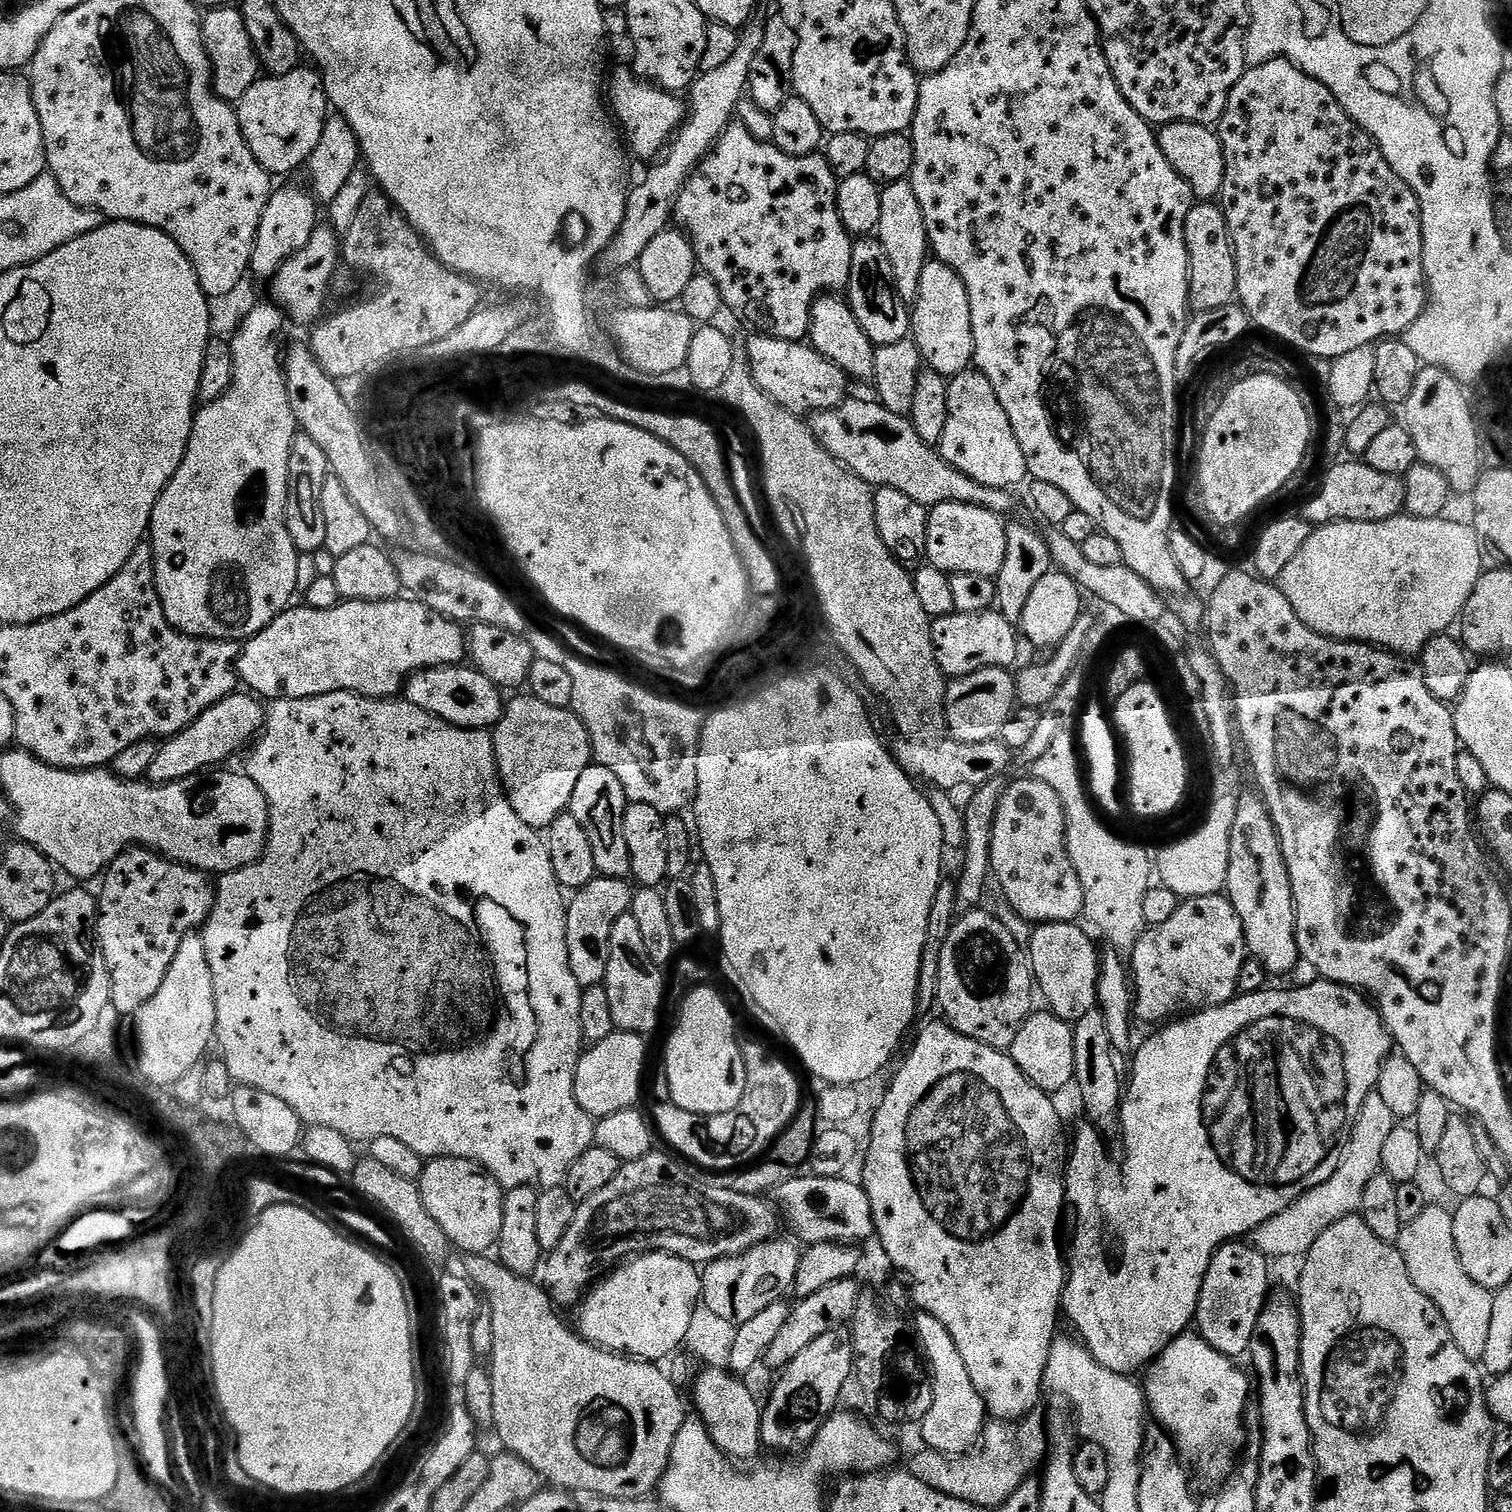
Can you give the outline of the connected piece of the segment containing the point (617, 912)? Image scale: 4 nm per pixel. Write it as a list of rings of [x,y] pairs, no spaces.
[[[597,875],[595,880],[573,895],[576,896],[573,900],[571,897],[570,903],[567,905],[566,944],[570,954],[570,970],[574,970],[574,978],[580,983],[581,989],[603,985],[606,978],[606,966],[610,962],[610,933],[614,931],[614,922],[618,922],[618,918],[622,918],[622,914],[630,911],[633,891],[633,885],[628,880]]]

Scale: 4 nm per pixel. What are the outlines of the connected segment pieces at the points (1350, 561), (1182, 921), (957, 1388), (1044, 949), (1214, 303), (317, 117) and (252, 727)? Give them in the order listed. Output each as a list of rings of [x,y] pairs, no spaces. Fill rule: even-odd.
[[[1401,514],[1382,522],[1340,520],[1336,524],[1321,524],[1313,531],[1306,546],[1302,546],[1302,550],[1298,550],[1298,554],[1294,554],[1294,562],[1290,562],[1290,566],[1286,566],[1286,570],[1280,575],[1278,587],[1290,602],[1290,606],[1294,606],[1294,614],[1298,614],[1298,618],[1302,618],[1302,622],[1306,622],[1306,626],[1310,626],[1310,630],[1314,630],[1318,634],[1329,636],[1332,640],[1347,640],[1353,644],[1372,644],[1375,648],[1385,648],[1387,652],[1395,652],[1397,656],[1405,658],[1419,657],[1423,653],[1424,647],[1435,636],[1445,635],[1451,629],[1448,627],[1451,624],[1453,627],[1464,615],[1466,602],[1470,602],[1470,598],[1474,594],[1474,586],[1478,586],[1480,573],[1486,568],[1484,556],[1480,553],[1482,540],[1477,529],[1472,526],[1467,528],[1466,525],[1459,524],[1456,520],[1448,519],[1435,520],[1434,518],[1418,518]]]
[[[1227,895],[1194,896],[1181,903],[1170,922],[1162,922],[1162,926],[1157,928],[1149,927],[1132,949],[1130,959],[1130,976],[1134,981],[1134,1012],[1146,1023],[1159,1025],[1193,1010],[1217,1008],[1219,1004],[1233,999],[1238,992],[1240,971],[1246,959],[1242,922]]]
[[[927,1314],[917,1315],[914,1327],[920,1338],[920,1345],[924,1348],[924,1354],[930,1369],[932,1381],[932,1405],[918,1431],[924,1435],[923,1443],[929,1448],[959,1456],[962,1452],[968,1452],[976,1445],[977,1438],[983,1434],[986,1423],[986,1409],[984,1400],[974,1390],[974,1382],[970,1382],[970,1374],[966,1374],[966,1362],[962,1362],[962,1354],[954,1346],[954,1338],[938,1322],[938,1318]]]
[[[1076,922],[1042,924],[1032,933],[1030,963],[1035,983],[1048,999],[1047,1007],[1058,1019],[1067,1022],[1081,1020],[1097,1007],[1096,987],[1100,977],[1101,953],[1096,944]]]
[[[1216,202],[1193,203],[1190,214],[1186,214],[1186,250],[1188,251],[1188,303],[1193,313],[1218,310],[1218,306],[1226,306],[1237,299],[1236,263],[1234,262],[1234,246],[1226,226],[1224,211]]]
[[[301,66],[293,70],[290,74],[281,76],[265,75],[257,80],[250,90],[238,102],[236,117],[242,126],[242,134],[258,162],[273,177],[279,178],[287,172],[292,172],[295,168],[303,169],[307,165],[308,159],[314,154],[314,146],[322,142],[322,130],[326,126],[330,115],[330,97],[328,90],[324,86],[323,75],[319,71],[311,72],[307,66]]]
[[[237,690],[222,702],[210,706],[210,710],[206,710],[198,719],[190,722],[186,730],[182,730],[176,736],[167,737],[159,745],[147,779],[153,784],[169,784],[175,780],[193,779],[197,774],[203,773],[200,772],[203,768],[215,769],[223,765],[220,764],[223,760],[228,760],[235,752],[242,751],[248,743],[251,745],[263,733],[265,727],[265,705],[255,695]]]

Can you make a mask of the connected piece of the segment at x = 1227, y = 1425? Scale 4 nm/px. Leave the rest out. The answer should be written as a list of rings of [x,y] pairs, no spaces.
[[[1185,1334],[1172,1340],[1170,1346],[1162,1350],[1162,1354],[1156,1357],[1147,1369],[1148,1377],[1142,1380],[1144,1398],[1151,1415],[1152,1412],[1156,1415],[1155,1423],[1171,1436],[1177,1452],[1192,1452],[1201,1474],[1217,1486],[1223,1485],[1236,1471],[1238,1457],[1246,1444],[1244,1411],[1248,1408],[1249,1373],[1244,1373],[1236,1364],[1239,1363],[1212,1349],[1199,1334]]]

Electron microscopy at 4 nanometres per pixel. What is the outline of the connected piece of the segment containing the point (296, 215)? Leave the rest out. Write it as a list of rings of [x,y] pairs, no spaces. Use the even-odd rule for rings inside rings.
[[[288,184],[285,188],[277,187],[272,197],[266,202],[266,210],[262,210],[262,222],[258,222],[258,234],[254,238],[254,254],[252,255],[251,275],[264,282],[271,281],[278,270],[294,254],[298,254],[310,242],[315,234],[320,212],[318,201],[307,187],[299,188],[296,184]]]

